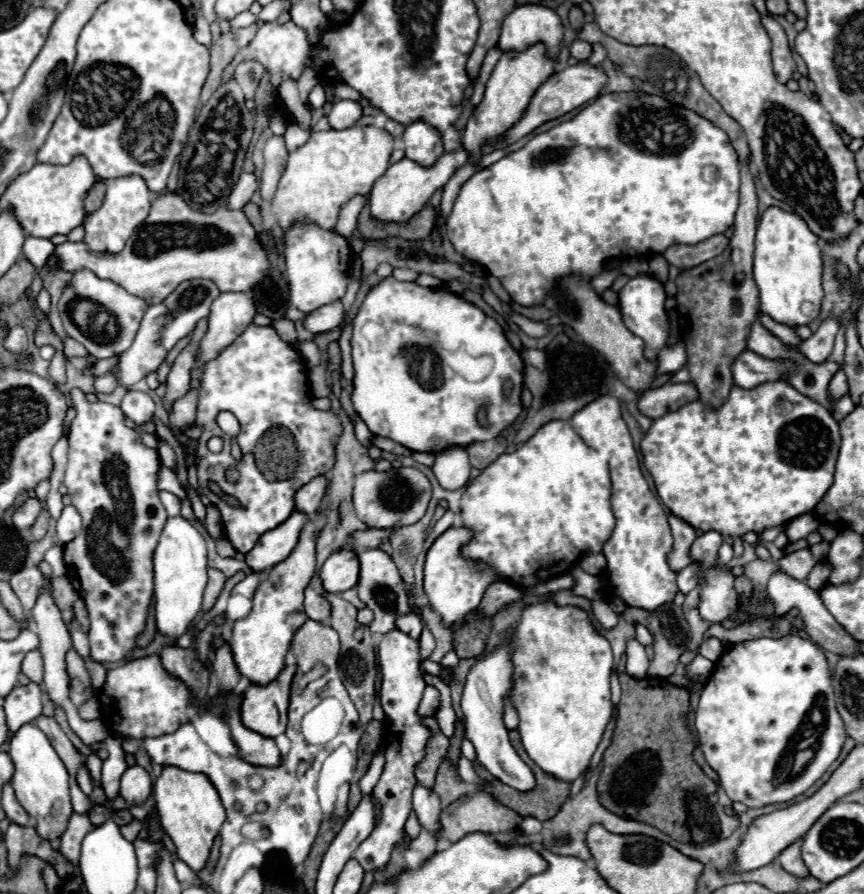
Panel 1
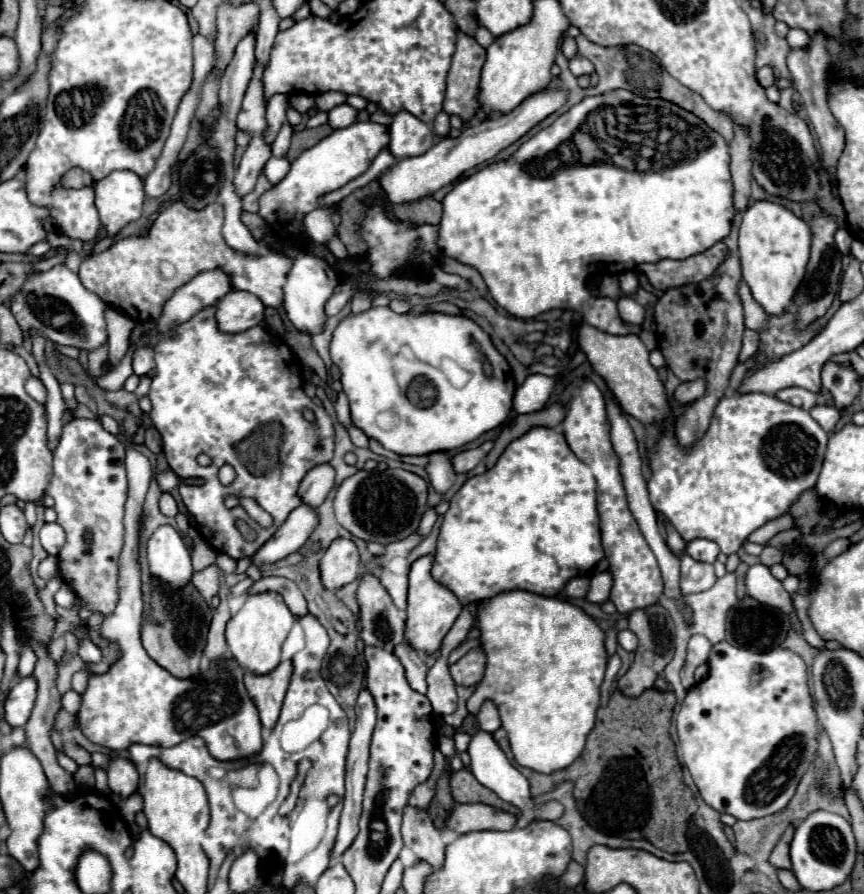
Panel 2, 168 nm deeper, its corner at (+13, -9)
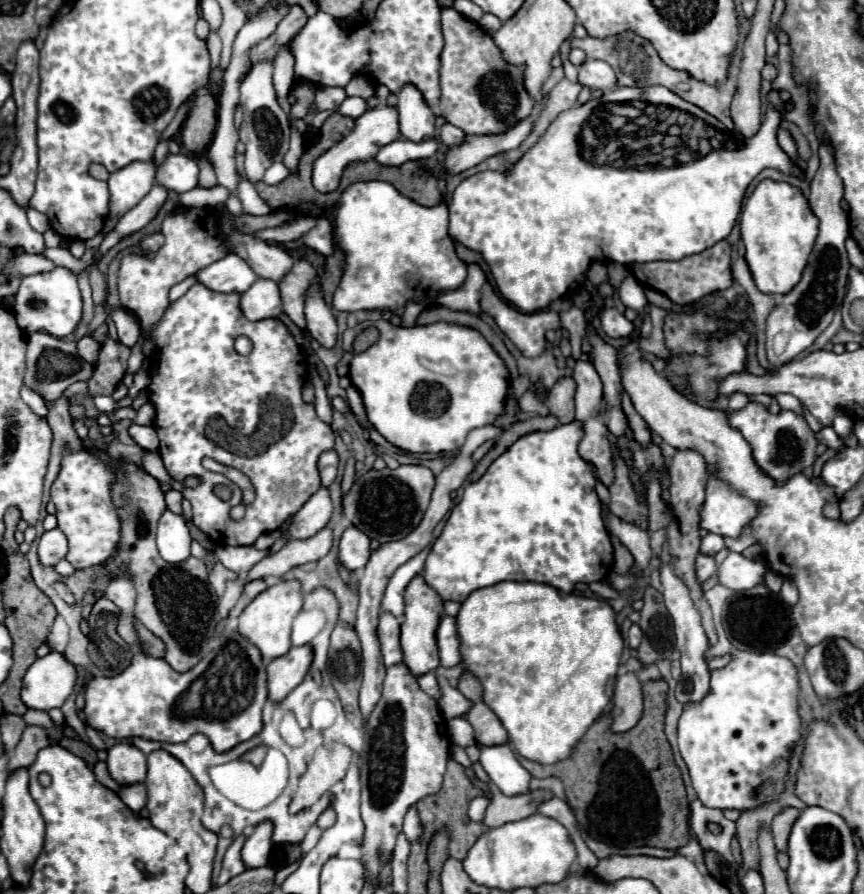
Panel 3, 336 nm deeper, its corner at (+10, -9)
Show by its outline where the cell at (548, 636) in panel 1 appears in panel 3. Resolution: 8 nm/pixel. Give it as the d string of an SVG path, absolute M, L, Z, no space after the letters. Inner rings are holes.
M500 582L488 588L480 588L472 592L464 602L462 608L456 616L458 622L458 634L460 634L460 650L462 650L462 662L464 668L474 672L476 678L482 682L484 688L484 702L492 708L492 712L500 718L502 726L508 730L508 736L512 738L516 750L520 756L526 760L538 762L538 764L554 764L560 760L566 760L574 746L580 742L580 738L586 734L586 730L592 726L592 722L606 710L610 702L610 692L608 692L608 680L618 672L620 666L620 656L622 656L622 636L616 628L614 620L614 610L596 598L584 598L584 596L574 596L574 594L562 594L556 588L548 584L536 584L536 582Z

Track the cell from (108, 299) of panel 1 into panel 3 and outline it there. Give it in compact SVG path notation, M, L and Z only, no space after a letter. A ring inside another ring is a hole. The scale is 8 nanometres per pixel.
M54 268L50 272L26 276L14 296L14 314L18 326L26 334L44 330L56 338L72 336L82 320L82 294L76 274L68 268Z

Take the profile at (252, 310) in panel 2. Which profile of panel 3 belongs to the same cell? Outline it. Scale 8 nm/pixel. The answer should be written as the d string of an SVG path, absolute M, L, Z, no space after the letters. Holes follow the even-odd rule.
M258 278L242 296L240 296L242 314L256 322L264 318L276 318L282 314L280 310L280 292L274 280Z

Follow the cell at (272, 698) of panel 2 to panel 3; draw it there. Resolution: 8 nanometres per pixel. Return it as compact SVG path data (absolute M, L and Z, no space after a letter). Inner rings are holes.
M300 646L290 648L286 656L272 660L266 666L268 674L268 698L270 702L282 702L306 676L312 664L312 648Z

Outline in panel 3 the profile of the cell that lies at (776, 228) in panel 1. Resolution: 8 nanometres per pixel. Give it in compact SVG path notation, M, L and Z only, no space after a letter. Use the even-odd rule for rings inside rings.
M762 180L746 200L740 216L742 242L746 246L746 264L754 276L754 284L764 294L788 294L802 278L804 266L818 236L818 220L810 212L808 200L790 184Z

